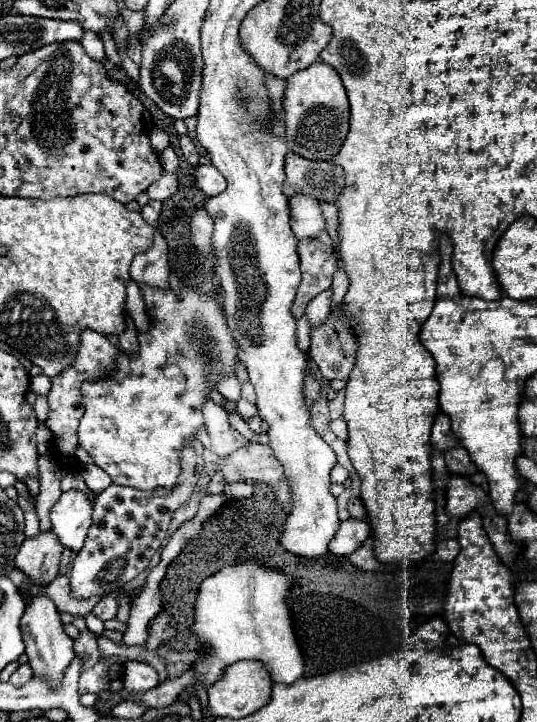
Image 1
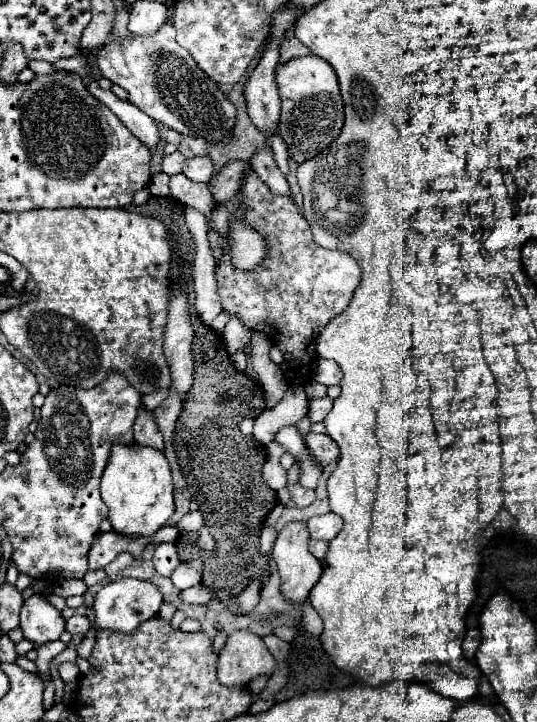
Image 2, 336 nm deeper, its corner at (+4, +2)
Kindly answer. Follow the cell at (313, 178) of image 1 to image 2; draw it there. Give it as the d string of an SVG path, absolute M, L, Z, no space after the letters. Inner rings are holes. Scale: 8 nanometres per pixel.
M227 162L221 170L217 170L209 182L209 190L215 202L225 202L231 196L235 196L247 170L249 170L247 162Z

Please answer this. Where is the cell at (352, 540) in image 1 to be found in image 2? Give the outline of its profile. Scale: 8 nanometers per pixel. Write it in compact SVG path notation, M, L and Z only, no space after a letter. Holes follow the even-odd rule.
M323 514L323 516L315 516L315 518L311 518L309 522L307 522L307 526L309 526L309 534L311 534L311 538L317 538L317 540L333 540L337 534L339 534L339 530L341 530L341 526L343 526L343 520L337 516L337 514Z

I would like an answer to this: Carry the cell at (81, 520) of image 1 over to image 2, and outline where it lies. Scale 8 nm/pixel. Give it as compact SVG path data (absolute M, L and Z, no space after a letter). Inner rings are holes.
M33 594L23 602L21 630L25 640L39 648L47 642L59 640L59 636L65 632L65 620L61 618L61 612L45 600L45 596Z

